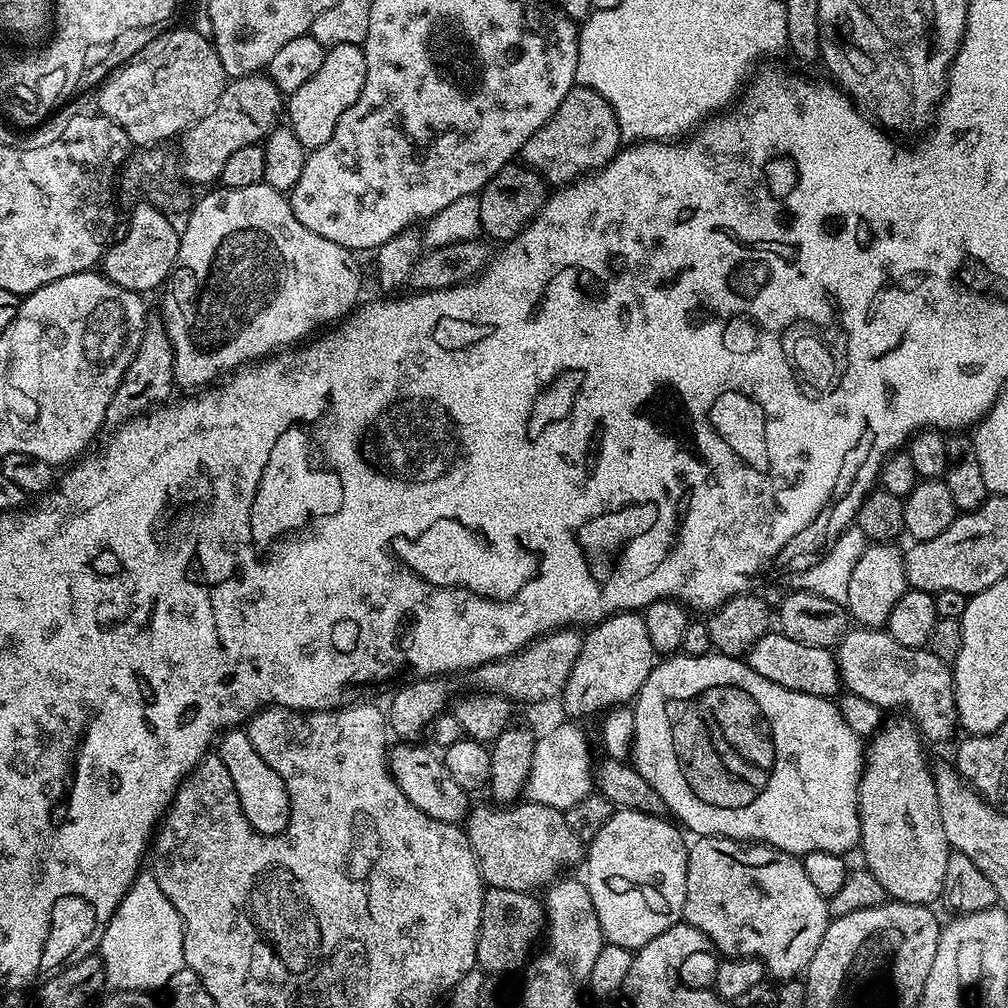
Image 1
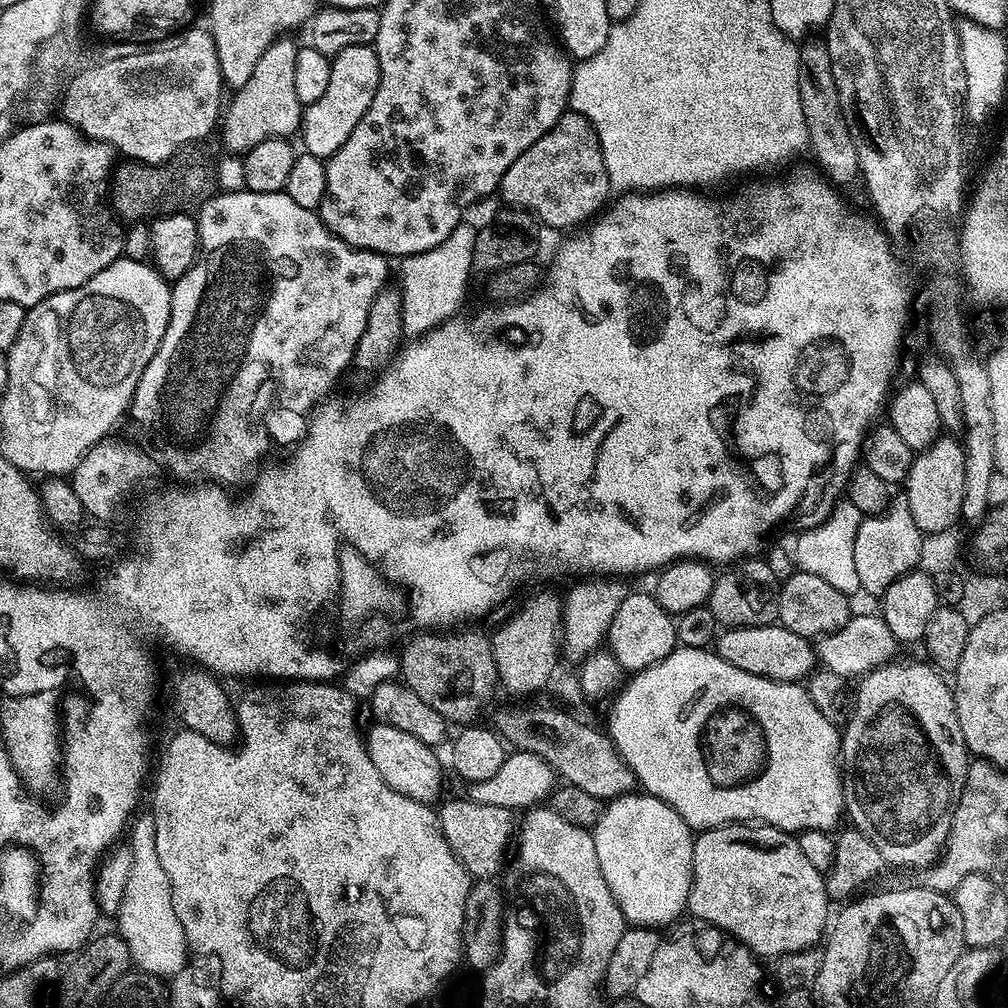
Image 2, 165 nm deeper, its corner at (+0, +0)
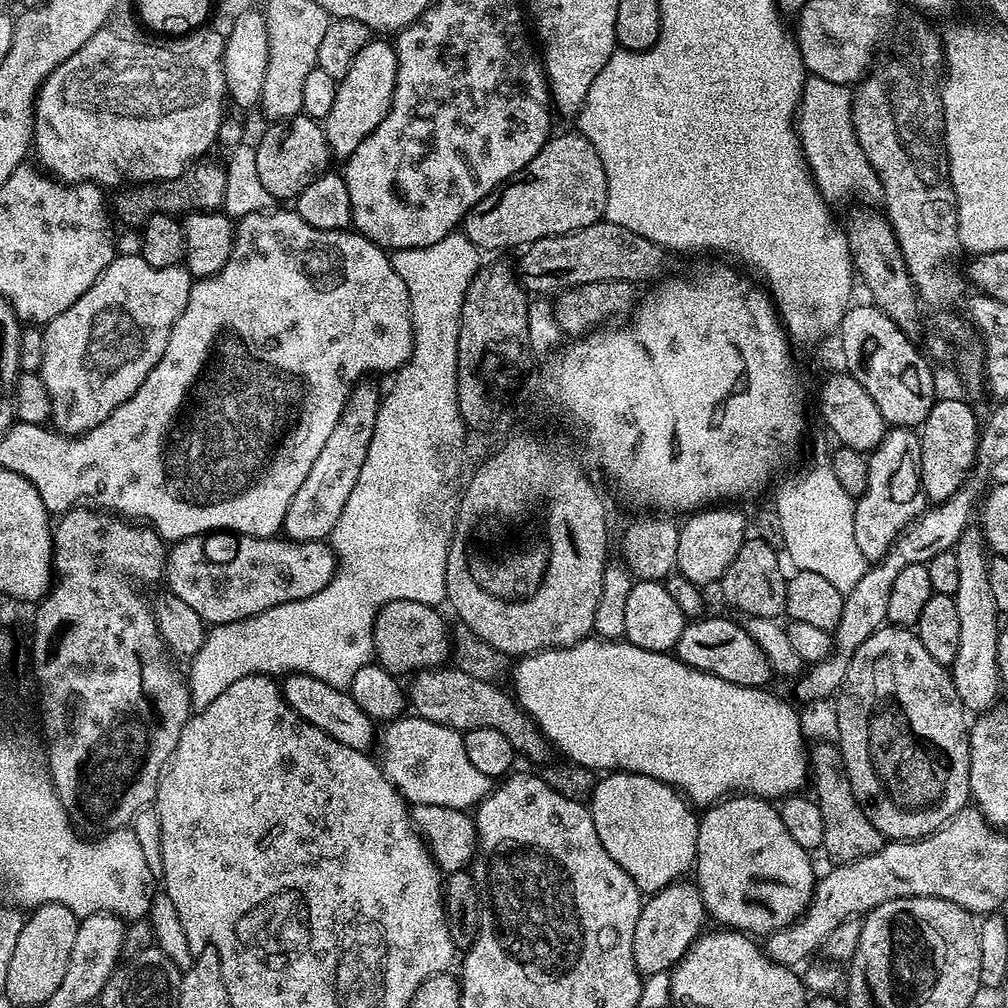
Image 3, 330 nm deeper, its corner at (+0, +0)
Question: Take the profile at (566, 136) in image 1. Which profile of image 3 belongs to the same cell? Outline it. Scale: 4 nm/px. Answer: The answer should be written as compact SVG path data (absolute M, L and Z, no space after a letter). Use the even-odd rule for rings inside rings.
M572 130L562 133L561 136L553 135L549 138L542 146L542 150L538 150L538 154L530 158L525 171L514 173L501 187L479 200L465 214L462 231L470 238L470 242L474 242L481 250L512 248L515 244L527 246L547 236L561 236L591 224L601 223L607 197L608 179L602 166L602 158L598 158L598 150L594 150L592 143L579 130Z

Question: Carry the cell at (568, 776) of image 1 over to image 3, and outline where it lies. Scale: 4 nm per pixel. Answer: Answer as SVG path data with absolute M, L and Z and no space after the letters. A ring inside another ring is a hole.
M405 714L391 721L385 728L388 729L384 732L384 775L409 805L433 804L468 810L479 804L492 791L494 784L490 777L478 774L476 767L470 763L470 758L466 758L466 746L461 733L441 724L423 720L416 714Z

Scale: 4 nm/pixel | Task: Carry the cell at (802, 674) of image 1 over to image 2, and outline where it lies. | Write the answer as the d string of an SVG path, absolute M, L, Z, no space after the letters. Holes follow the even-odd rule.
M779 622L753 628L724 628L715 637L714 651L730 662L730 666L746 670L746 674L780 680L783 684L803 681L818 664L813 641L807 636L794 634L794 630L786 630Z

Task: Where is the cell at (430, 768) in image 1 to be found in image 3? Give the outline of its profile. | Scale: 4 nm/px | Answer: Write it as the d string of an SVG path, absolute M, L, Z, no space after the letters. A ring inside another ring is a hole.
M294 672L285 675L282 680L284 701L296 711L308 724L318 726L330 738L342 742L359 752L368 752L372 744L372 717L365 714L354 702L354 698L344 690L332 688L318 678L308 676L306 673Z

